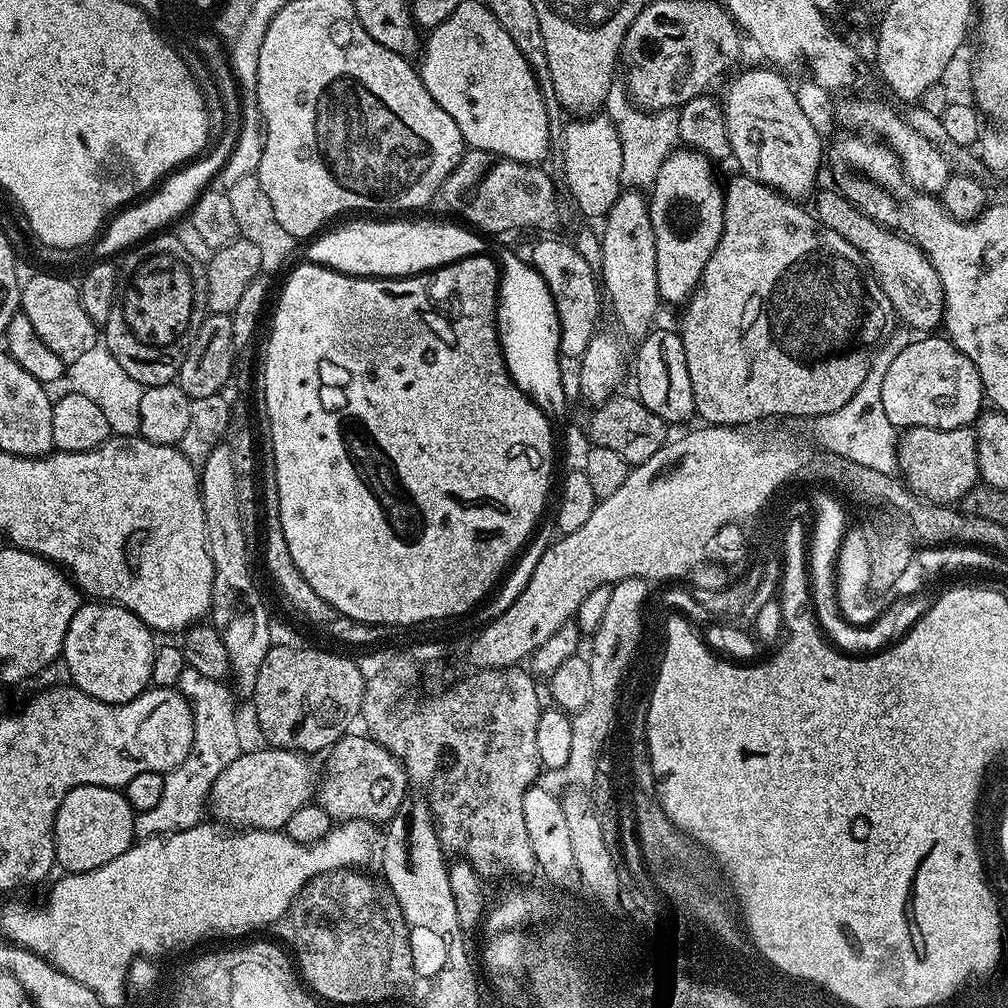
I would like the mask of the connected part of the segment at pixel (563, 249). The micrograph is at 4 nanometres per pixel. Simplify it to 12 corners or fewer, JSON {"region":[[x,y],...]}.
{"region":[[540,240],[530,264],[561,323],[561,357],[598,330],[602,288],[572,242]]}

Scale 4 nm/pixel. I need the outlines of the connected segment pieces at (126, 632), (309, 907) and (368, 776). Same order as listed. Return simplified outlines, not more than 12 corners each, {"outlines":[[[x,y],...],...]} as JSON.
{"outlines":[[[84,602],[62,664],[90,698],[125,704],[152,684],[151,628]],[[339,868],[278,921],[303,983],[380,1004],[416,976],[398,898]],[[367,734],[332,745],[318,800],[333,821],[387,822],[404,763]]]}

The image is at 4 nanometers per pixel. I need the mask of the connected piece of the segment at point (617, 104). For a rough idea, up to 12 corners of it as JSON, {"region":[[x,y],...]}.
{"region":[[623,81],[605,115],[622,144],[621,183],[646,190],[679,143],[679,109],[646,112]]}

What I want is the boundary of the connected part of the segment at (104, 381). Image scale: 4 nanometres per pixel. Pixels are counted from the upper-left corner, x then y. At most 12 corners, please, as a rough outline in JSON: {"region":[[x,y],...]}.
{"region":[[98,342],[65,367],[59,395],[85,394],[113,435],[135,435],[143,385]]}

